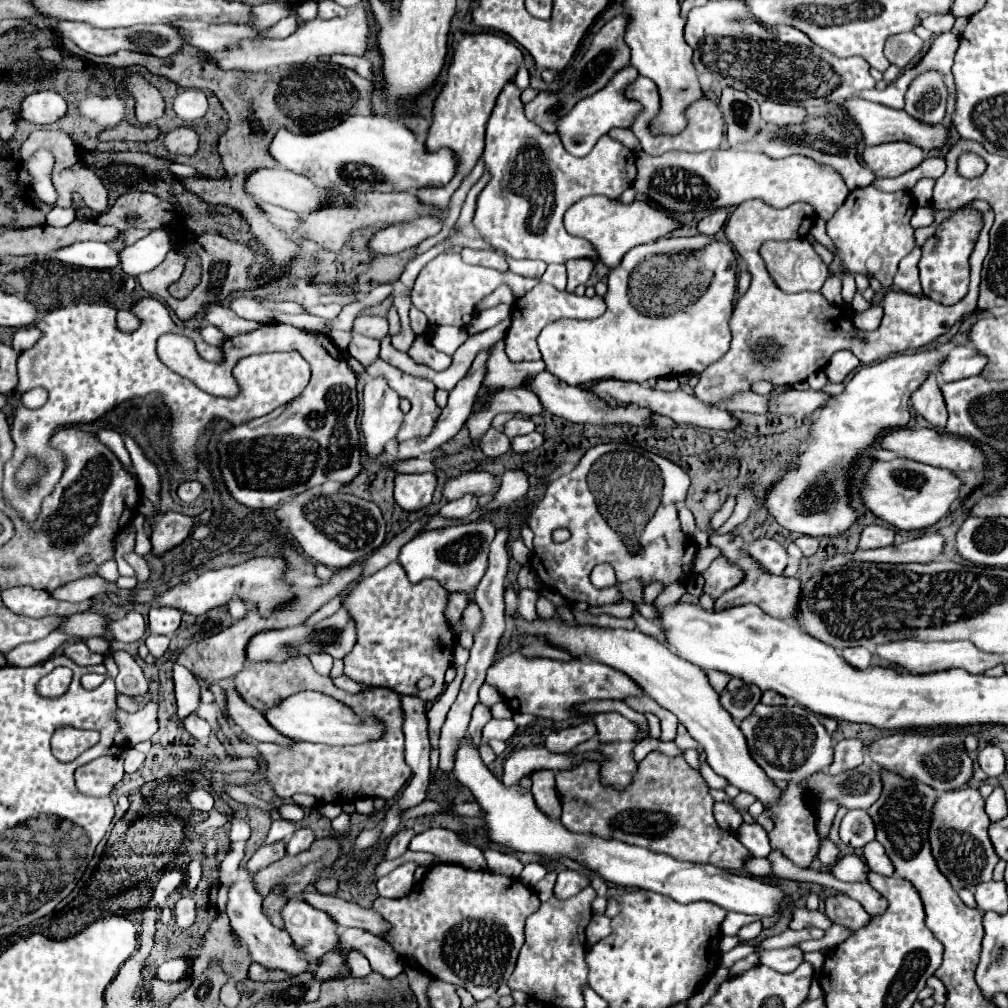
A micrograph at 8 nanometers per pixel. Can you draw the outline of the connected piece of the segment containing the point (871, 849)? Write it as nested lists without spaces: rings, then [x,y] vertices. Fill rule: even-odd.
[[[876,840],[868,842],[864,846],[864,858],[866,858],[866,864],[872,872],[882,874],[882,876],[892,876],[894,874],[892,862],[888,860],[888,856],[884,852],[884,846],[880,842],[876,842]]]

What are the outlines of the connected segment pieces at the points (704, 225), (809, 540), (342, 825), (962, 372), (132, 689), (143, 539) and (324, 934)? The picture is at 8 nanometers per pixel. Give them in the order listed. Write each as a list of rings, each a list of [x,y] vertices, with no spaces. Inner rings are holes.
[[[718,208],[718,210],[714,210],[712,214],[708,214],[706,218],[700,220],[698,230],[700,230],[702,234],[714,236],[714,234],[718,234],[718,232],[724,228],[726,220],[728,220],[728,210],[726,210],[726,208]]]
[[[800,536],[796,540],[796,546],[802,550],[804,556],[812,556],[816,550],[818,550],[818,538],[812,538],[812,536]]]
[[[342,812],[339,816],[331,820],[332,828],[334,829],[335,836],[345,838],[350,829],[350,815]]]
[[[956,346],[940,362],[938,374],[944,382],[954,382],[954,380],[978,376],[982,372],[984,364],[986,364],[986,358],[980,356],[974,348]]]
[[[114,652],[114,660],[120,668],[116,676],[116,690],[128,696],[140,696],[148,692],[148,680],[144,678],[142,668],[128,652]]]
[[[138,516],[138,518],[134,520],[134,526],[136,526],[136,554],[144,556],[144,554],[148,554],[148,552],[152,550],[152,544],[150,544],[148,534],[146,534],[146,530],[144,530],[144,518]]]
[[[292,898],[282,910],[284,924],[294,942],[294,948],[308,958],[320,956],[340,948],[338,924],[326,914],[300,898]]]

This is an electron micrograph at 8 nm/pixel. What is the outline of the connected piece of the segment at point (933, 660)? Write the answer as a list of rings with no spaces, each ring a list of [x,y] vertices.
[[[902,640],[902,642],[888,642],[882,646],[876,646],[876,654],[896,666],[900,666],[906,672],[914,674],[926,674],[926,672],[938,672],[948,668],[964,668],[970,674],[982,674],[984,670],[1004,664],[1002,656],[980,652],[972,642],[958,640],[958,642],[920,642],[920,640]]]

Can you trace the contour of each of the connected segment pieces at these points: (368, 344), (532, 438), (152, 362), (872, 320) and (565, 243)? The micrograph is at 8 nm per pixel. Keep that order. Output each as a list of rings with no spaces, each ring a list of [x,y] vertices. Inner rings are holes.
[[[352,334],[352,342],[348,346],[350,356],[354,356],[360,364],[368,366],[374,360],[378,360],[378,352],[380,352],[380,342],[362,334]]]
[[[532,432],[532,434],[524,434],[524,436],[518,436],[512,440],[512,452],[516,454],[526,454],[526,452],[532,452],[536,448],[540,448],[544,442],[542,434],[538,432]]]
[[[146,296],[131,303],[131,312],[140,319],[140,326],[134,332],[120,332],[116,328],[116,308],[100,304],[72,304],[68,308],[58,308],[48,312],[36,326],[44,336],[18,358],[18,385],[14,389],[14,401],[17,402],[12,440],[16,444],[14,456],[4,466],[4,498],[10,502],[26,520],[34,520],[42,500],[48,492],[54,490],[60,474],[64,470],[62,456],[48,446],[54,431],[62,426],[92,424],[106,416],[112,408],[120,406],[132,398],[144,398],[148,394],[160,394],[164,406],[168,408],[170,422],[164,426],[164,436],[168,438],[168,450],[174,456],[174,462],[184,470],[198,468],[198,442],[208,424],[215,419],[228,420],[232,426],[246,424],[254,418],[266,416],[278,406],[288,404],[306,388],[310,380],[308,362],[298,352],[276,352],[276,354],[254,354],[238,362],[238,386],[240,392],[236,398],[216,398],[202,392],[190,380],[168,370],[158,354],[156,340],[166,332],[186,334],[196,342],[196,350],[204,360],[222,360],[224,352],[218,346],[210,346],[202,340],[198,328],[186,328],[182,322],[176,322],[168,308],[154,296]],[[32,388],[48,390],[48,400],[42,408],[30,410],[20,403],[23,393]],[[34,456],[46,466],[46,472],[38,478],[40,484],[34,484],[26,490],[20,490],[18,484],[12,484],[12,476],[18,472],[22,462]]]
[[[870,306],[866,312],[860,312],[860,314],[854,314],[852,318],[852,324],[858,328],[858,330],[866,330],[866,332],[872,332],[880,326],[880,320],[882,320],[882,306]]]
[[[508,82],[486,124],[484,160],[490,182],[478,196],[474,226],[496,250],[504,250],[518,260],[530,258],[546,264],[564,264],[572,258],[598,258],[598,252],[590,242],[572,238],[566,232],[562,216],[568,206],[582,196],[606,194],[618,198],[628,190],[636,178],[634,152],[612,138],[600,138],[588,156],[572,156],[556,132],[548,134],[524,116],[520,94],[522,90],[514,82]]]

